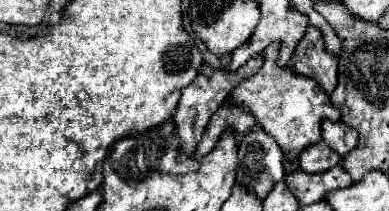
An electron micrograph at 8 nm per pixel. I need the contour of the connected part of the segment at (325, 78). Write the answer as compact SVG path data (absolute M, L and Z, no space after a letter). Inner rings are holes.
M309 25L295 53L295 71L303 77L317 79L323 91L331 95L337 85L337 59L327 55L319 29Z

